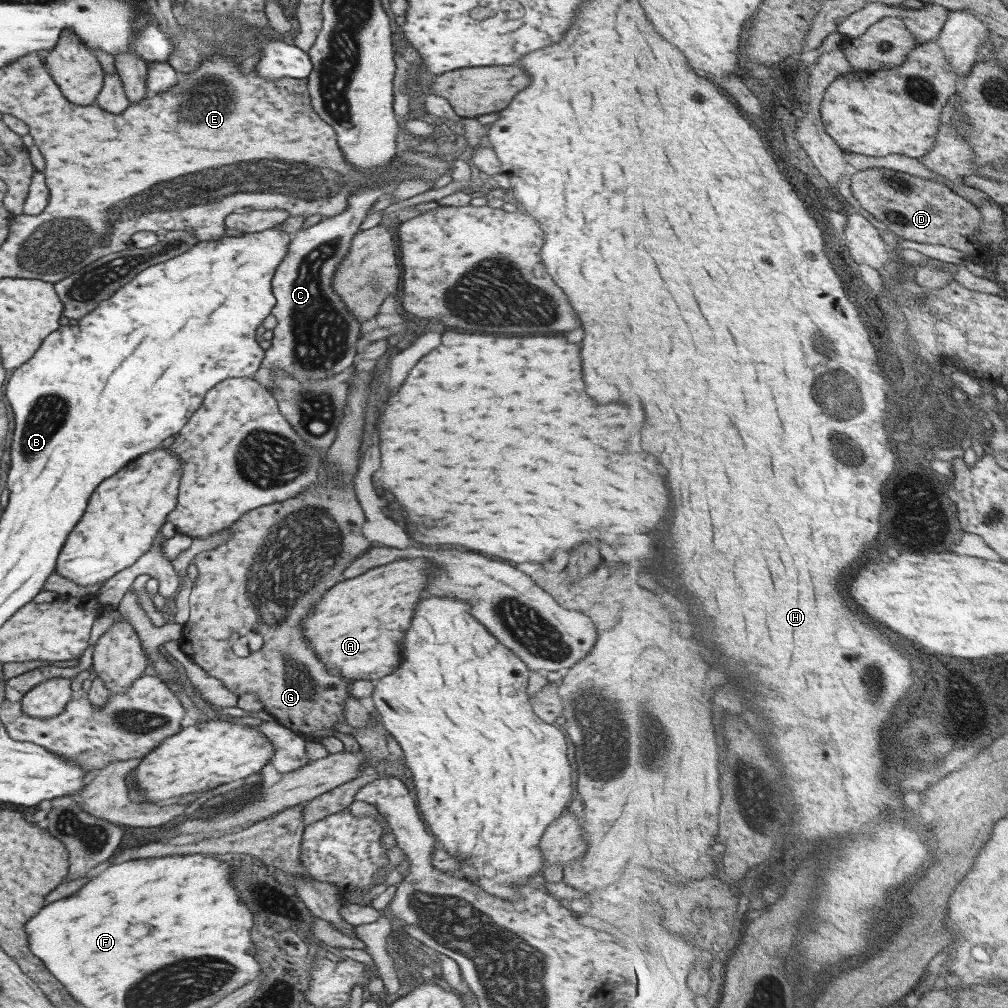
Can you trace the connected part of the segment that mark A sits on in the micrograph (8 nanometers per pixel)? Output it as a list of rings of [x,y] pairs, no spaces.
[[[395,560],[393,564],[383,564],[369,569],[363,574],[347,580],[341,580],[328,588],[324,595],[312,606],[312,609],[300,620],[303,637],[313,650],[319,663],[326,670],[337,670],[339,677],[349,681],[377,680],[398,668],[399,644],[403,642],[403,632],[409,626],[411,610],[419,600],[419,594],[425,586],[429,562],[427,560]]]

